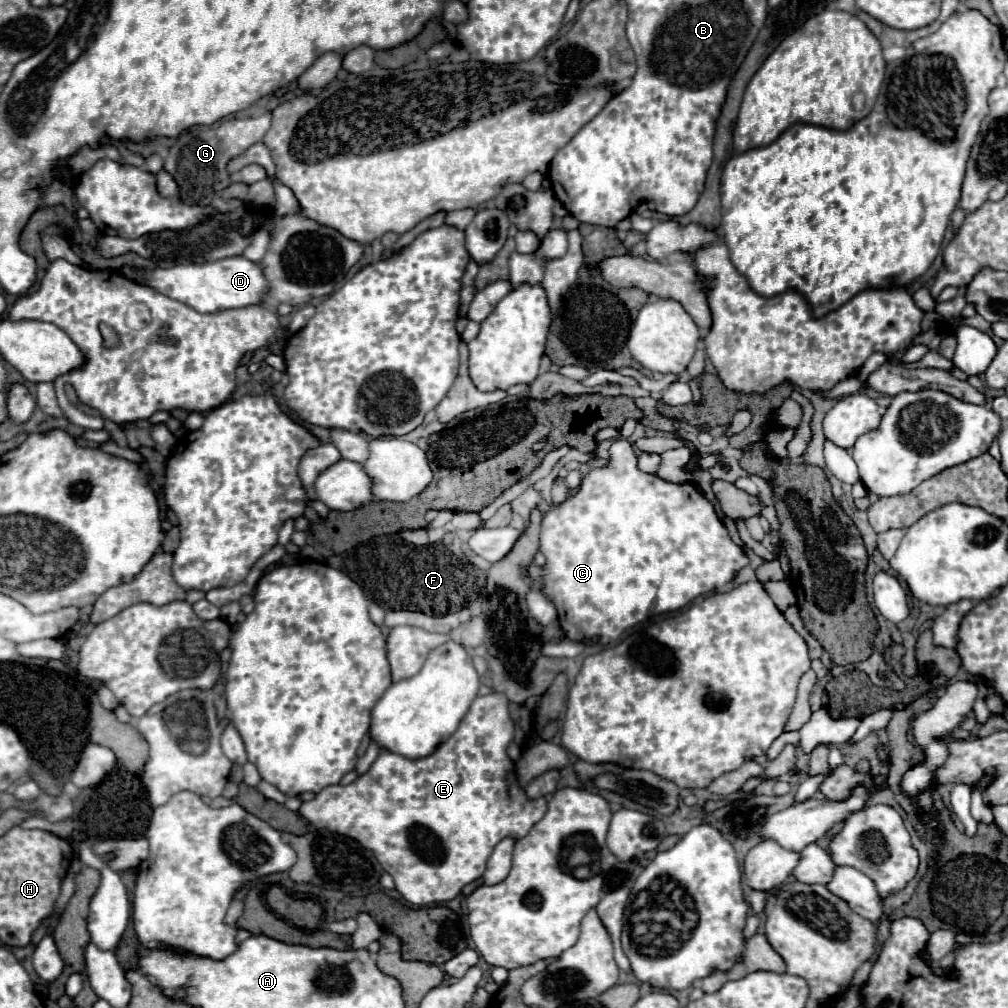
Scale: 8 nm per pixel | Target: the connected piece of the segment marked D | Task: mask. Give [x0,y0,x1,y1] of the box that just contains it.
[141,256,265,314]

